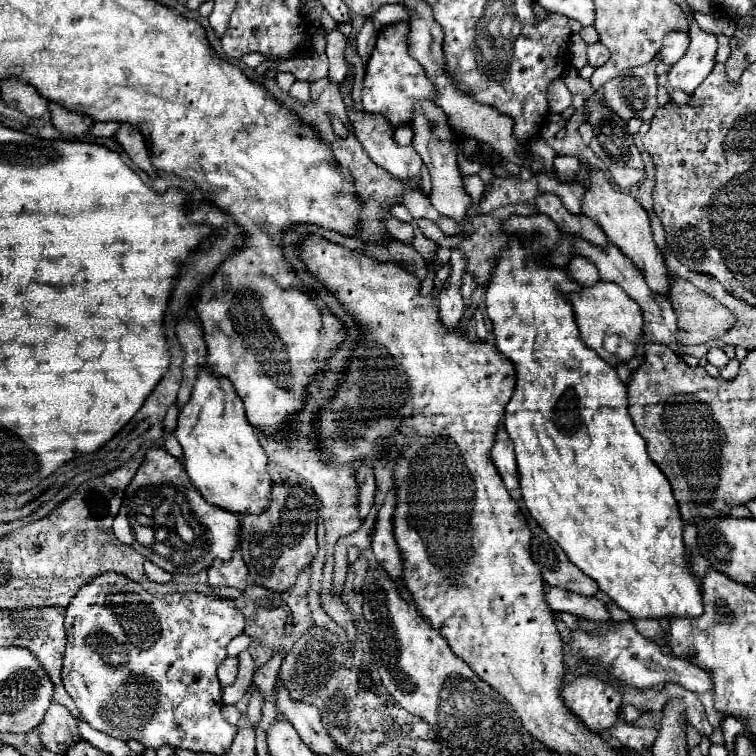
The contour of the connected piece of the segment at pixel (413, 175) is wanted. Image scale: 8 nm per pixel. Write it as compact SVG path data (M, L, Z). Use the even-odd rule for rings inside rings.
M357 109L347 111L347 113L349 113L349 119L353 123L353 131L355 131L357 139L361 141L363 149L367 151L367 155L379 167L383 167L385 171L389 171L391 175L395 175L403 183L407 183L407 181L419 181L421 179L423 161L419 159L419 155L417 155L417 151L413 147L397 147L397 143L393 141L393 127L387 123L385 117L381 117L381 115L369 115L369 113L363 113L363 111L357 111Z

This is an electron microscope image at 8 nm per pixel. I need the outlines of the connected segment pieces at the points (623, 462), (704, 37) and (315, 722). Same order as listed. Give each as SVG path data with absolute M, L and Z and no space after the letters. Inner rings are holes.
M511 241L505 251L497 255L497 267L487 287L487 313L493 321L493 333L495 333L495 345L497 349L513 359L517 369L517 385L511 401L505 407L505 431L509 433L511 441L515 443L515 455L517 455L517 467L519 467L519 483L523 501L531 513L531 517L547 531L547 535L559 543L559 547L565 551L569 561L577 565L585 575L589 575L603 593L609 595L613 603L617 603L623 611L631 615L631 619L671 619L671 617L699 617L703 615L703 595L699 589L699 583L691 571L691 559L687 555L687 547L683 541L683 519L677 509L677 501L673 497L671 485L665 479L663 471L649 459L645 439L637 433L631 415L628 413L627 389L615 369L605 363L593 349L589 349L581 337L577 323L573 319L573 309L569 301L565 299L565 293L577 291L579 283L571 281L565 273L565 269L553 269L545 261L541 261L537 255L533 255L529 249L521 247L517 241Z
M695 21L689 27L689 37L691 37L689 49L669 69L669 75L667 75L669 85L685 93L693 93L703 83L703 79L711 73L715 65L715 53L717 53L715 35L699 29Z
M281 679L275 681L275 695L277 695L279 713L295 727L301 741L315 755L335 755L339 751L337 743L325 731L319 709L315 705L305 705L301 701L289 699L289 693L285 691Z

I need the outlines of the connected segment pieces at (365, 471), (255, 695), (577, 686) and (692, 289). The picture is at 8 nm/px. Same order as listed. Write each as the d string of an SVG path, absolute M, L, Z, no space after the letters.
M361 463L355 471L355 479L357 479L357 487L359 487L357 511L361 511L361 521L365 521L371 511L373 497L375 497L375 479L373 479L373 471L369 469L369 465Z
M253 691L247 705L247 713L245 713L245 717L249 719L249 723L253 723L253 727L259 725L261 721L261 709L263 709L263 695L261 691Z
M577 677L561 691L567 709L593 733L607 731L619 719L621 691L597 677Z
M671 277L671 305L677 315L677 341L685 345L705 343L713 337L723 335L727 329L735 325L735 319L727 307L723 307L709 293L699 291L691 281L685 281L679 277Z

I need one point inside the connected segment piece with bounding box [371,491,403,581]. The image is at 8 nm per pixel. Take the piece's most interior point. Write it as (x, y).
(384, 545)

